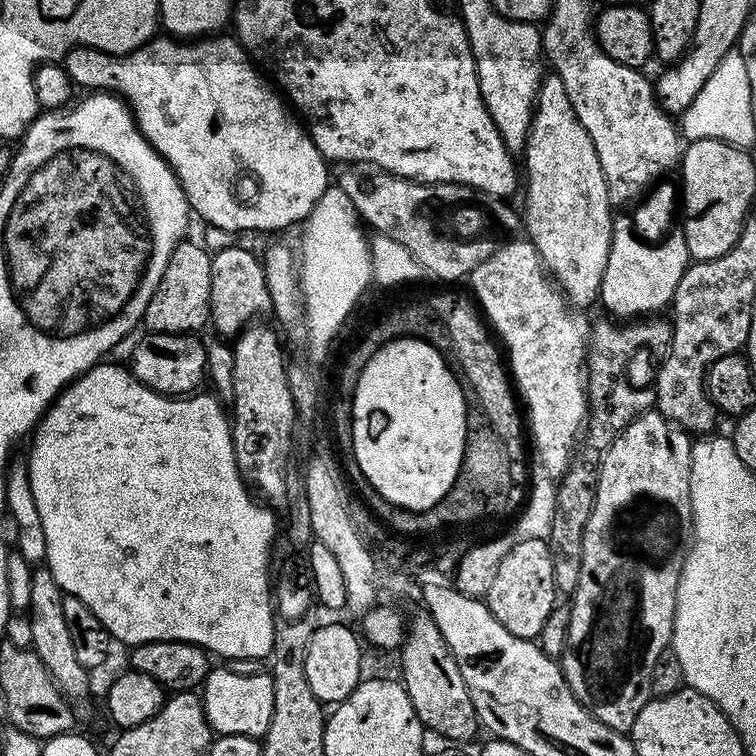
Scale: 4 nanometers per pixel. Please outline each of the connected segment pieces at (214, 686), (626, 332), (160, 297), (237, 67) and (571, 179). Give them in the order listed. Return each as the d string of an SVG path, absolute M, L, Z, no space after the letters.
M213 667L202 685L204 713L213 733L229 736L263 737L270 726L271 714L274 710L274 686L271 675L251 676L250 673L231 672L228 668Z
M648 318L643 322L632 322L629 328L619 328L611 319L600 320L591 325L590 339L588 342L588 359L586 361L586 375L588 378L588 419L586 421L586 436L597 450L607 448L609 442L624 429L629 422L636 419L645 407L644 400L640 397L640 392L634 385L626 382L623 368L627 366L635 352L640 352L649 344L652 348L667 349L668 343L672 340L672 326L667 319Z
M191 238L181 240L179 246L170 254L166 274L146 306L142 321L149 333L165 332L167 335L199 333L199 328L208 328L210 324L210 278L212 277L212 256L200 244Z
M220 34L215 38L200 38L195 42L181 42L176 38L164 38L168 40L153 38L126 56L111 56L108 52L100 52L96 48L77 46L68 49L62 60L62 67L68 77L72 79L73 85L80 87L81 84L82 87L88 88L84 90L103 90L126 101L136 120L136 125L140 127L142 135L147 138L148 145L171 166L172 173L176 175L186 194L189 209L195 215L197 212L206 223L213 224L214 227L221 228L224 232L252 232L255 228L261 228L264 232L272 232L275 228L288 228L291 224L296 223L299 225L308 219L318 198L322 198L322 194L329 191L329 165L326 163L324 155L314 146L312 139L306 135L305 129L301 125L299 128L294 121L288 120L289 109L286 107L281 93L265 79L261 69L254 63L253 57L249 55L244 45L233 39L231 35L228 35L229 37L224 35Z
M555 74L545 75L536 91L536 108L523 156L522 168L528 171L523 231L528 231L527 239L532 241L568 303L580 310L587 309L587 304L600 295L602 274L610 254L614 205L608 197L608 183L602 174L602 162L598 162L598 152L570 106L566 86Z

